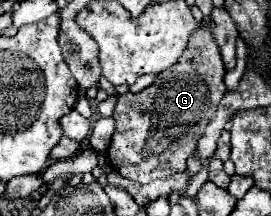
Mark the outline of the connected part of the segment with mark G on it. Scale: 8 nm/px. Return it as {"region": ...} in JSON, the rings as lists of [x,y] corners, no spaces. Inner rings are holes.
{"region":[[[204,22],[190,34],[184,54],[174,66],[156,76],[156,82],[138,94],[118,96],[114,108],[116,130],[108,150],[108,162],[124,178],[148,184],[156,178],[172,176],[172,172],[184,172],[186,160],[196,150],[198,138],[214,118],[220,100],[226,94],[224,62],[220,48],[212,34],[214,22]]]}

